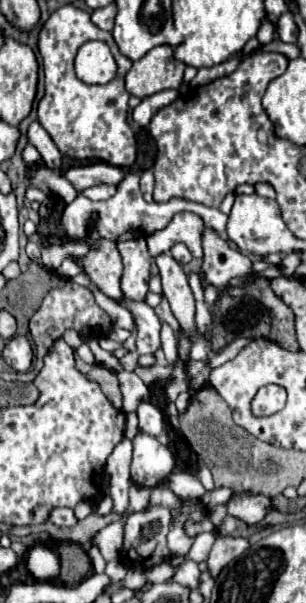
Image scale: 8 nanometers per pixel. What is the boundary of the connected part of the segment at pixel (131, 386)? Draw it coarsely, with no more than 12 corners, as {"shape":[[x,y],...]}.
{"shape":[[118,373],[124,413],[150,397],[136,373]]}

